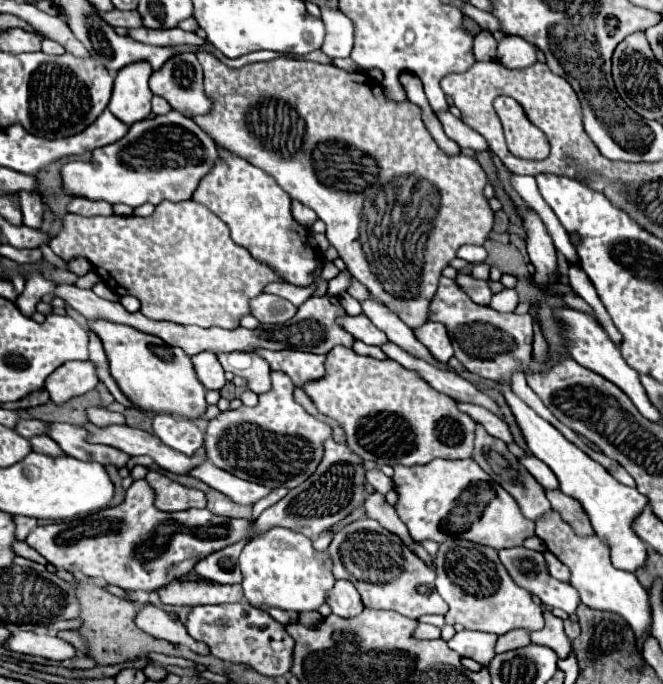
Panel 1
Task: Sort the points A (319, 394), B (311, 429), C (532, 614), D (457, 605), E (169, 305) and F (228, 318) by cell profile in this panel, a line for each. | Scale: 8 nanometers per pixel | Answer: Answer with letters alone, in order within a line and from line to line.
A
B
C D
E F

